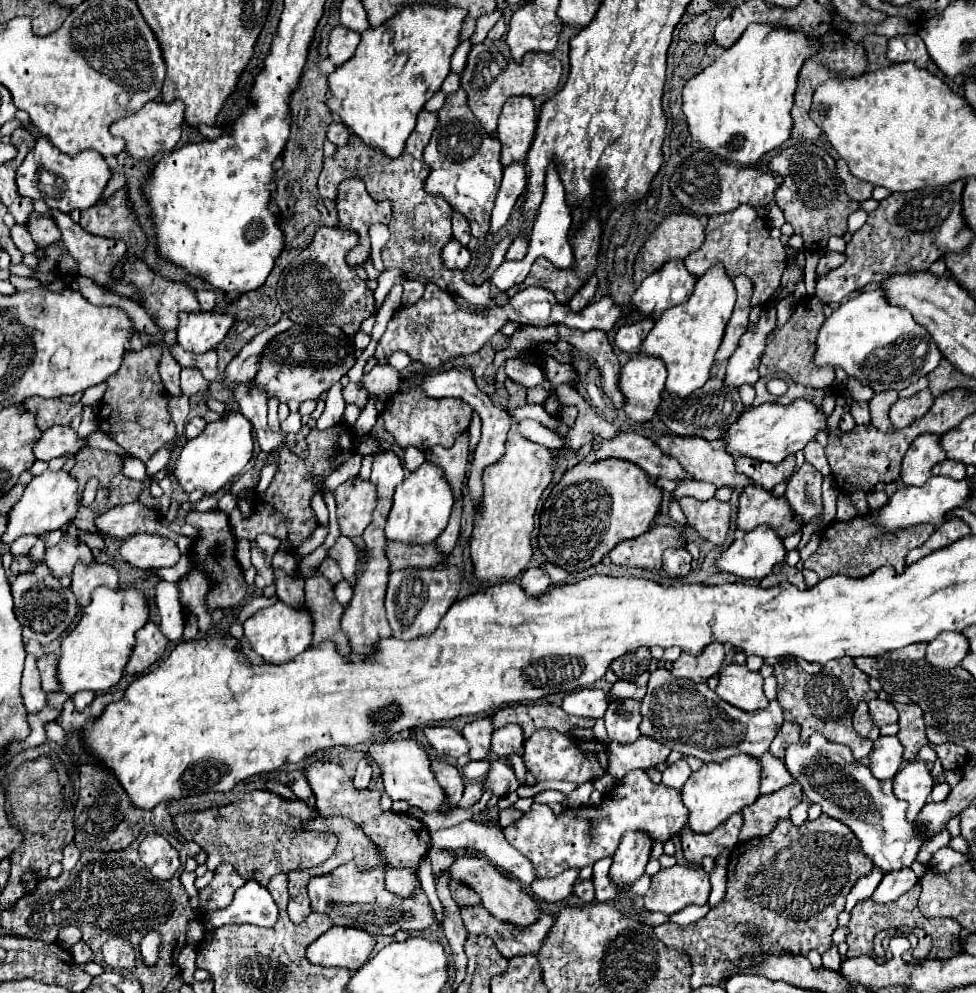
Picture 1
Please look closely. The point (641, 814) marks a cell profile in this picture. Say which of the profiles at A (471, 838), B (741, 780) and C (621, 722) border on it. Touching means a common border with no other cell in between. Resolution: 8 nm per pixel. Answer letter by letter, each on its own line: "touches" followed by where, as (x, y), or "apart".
A: touches (519, 852)
B: touches (685, 807)
C: apart

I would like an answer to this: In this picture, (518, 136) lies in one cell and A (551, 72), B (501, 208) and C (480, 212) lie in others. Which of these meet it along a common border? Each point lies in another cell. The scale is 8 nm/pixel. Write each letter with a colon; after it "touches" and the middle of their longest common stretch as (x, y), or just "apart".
A: touches (504, 103)
B: touches (514, 161)
C: touches (500, 149)

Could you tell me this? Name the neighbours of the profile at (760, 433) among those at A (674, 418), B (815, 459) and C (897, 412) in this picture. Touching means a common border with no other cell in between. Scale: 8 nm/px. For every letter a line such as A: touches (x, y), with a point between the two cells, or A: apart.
A: touches (731, 424)
B: touches (807, 442)
C: apart

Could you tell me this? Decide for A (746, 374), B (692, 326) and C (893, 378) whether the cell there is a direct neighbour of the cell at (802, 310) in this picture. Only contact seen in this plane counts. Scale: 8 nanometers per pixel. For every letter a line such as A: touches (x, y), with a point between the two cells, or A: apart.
A: touches (760, 361)
B: apart
C: touches (815, 350)

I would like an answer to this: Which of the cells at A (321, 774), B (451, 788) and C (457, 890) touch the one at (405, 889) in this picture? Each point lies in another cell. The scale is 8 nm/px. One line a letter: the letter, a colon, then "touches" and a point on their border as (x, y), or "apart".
A: touches (400, 866)
B: apart
C: apart

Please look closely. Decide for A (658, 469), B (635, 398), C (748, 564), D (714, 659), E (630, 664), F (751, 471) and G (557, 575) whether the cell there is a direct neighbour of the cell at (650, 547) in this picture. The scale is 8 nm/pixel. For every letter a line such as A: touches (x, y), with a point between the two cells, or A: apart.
A: apart
B: apart
C: apart
D: apart
E: apart
F: apart
G: apart

